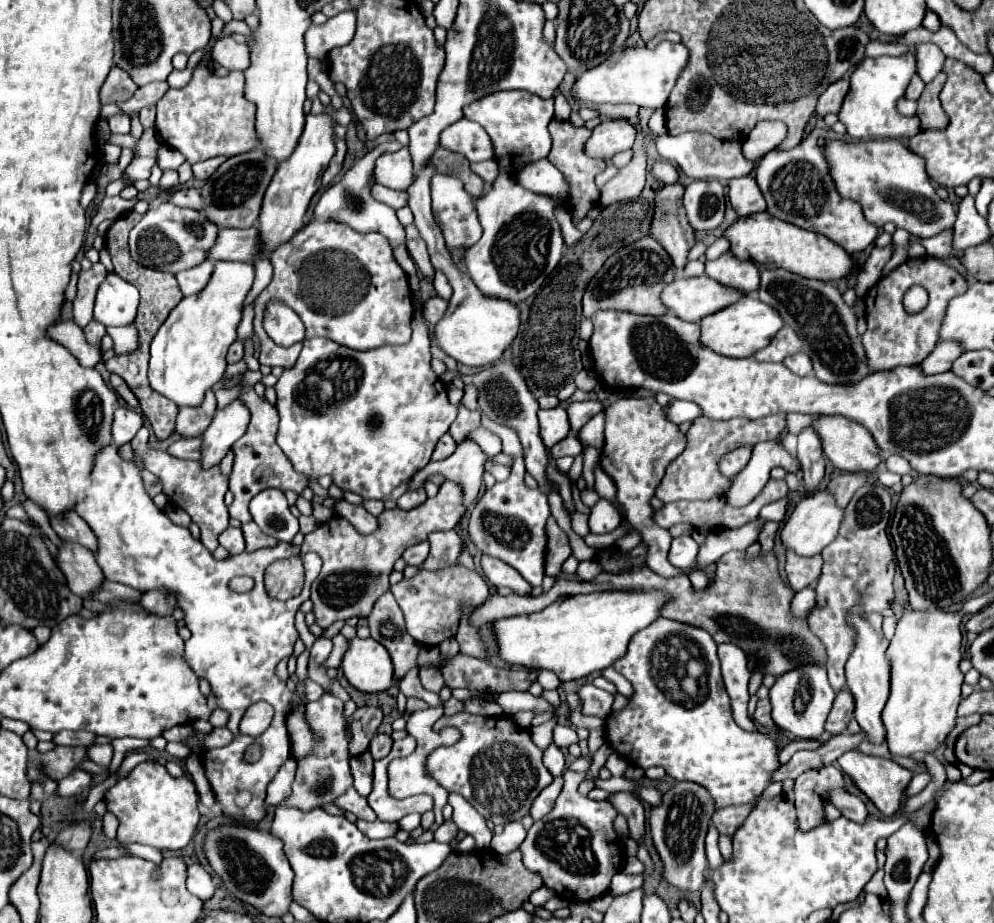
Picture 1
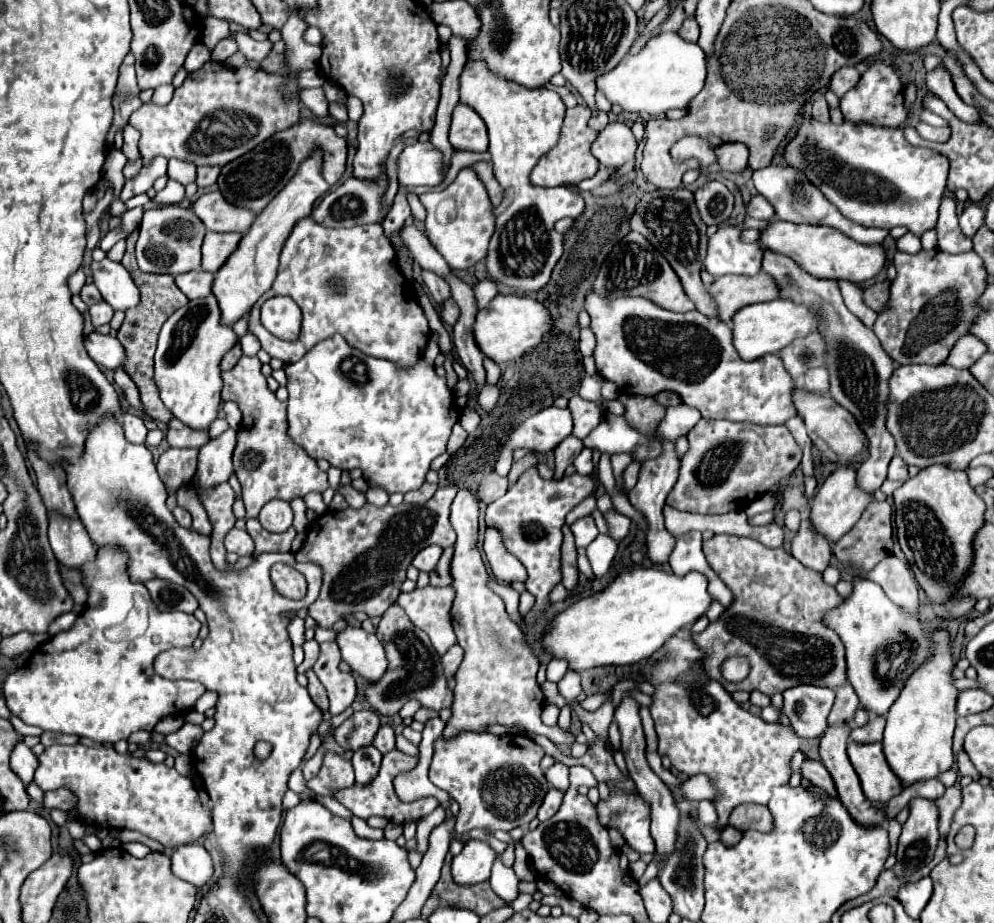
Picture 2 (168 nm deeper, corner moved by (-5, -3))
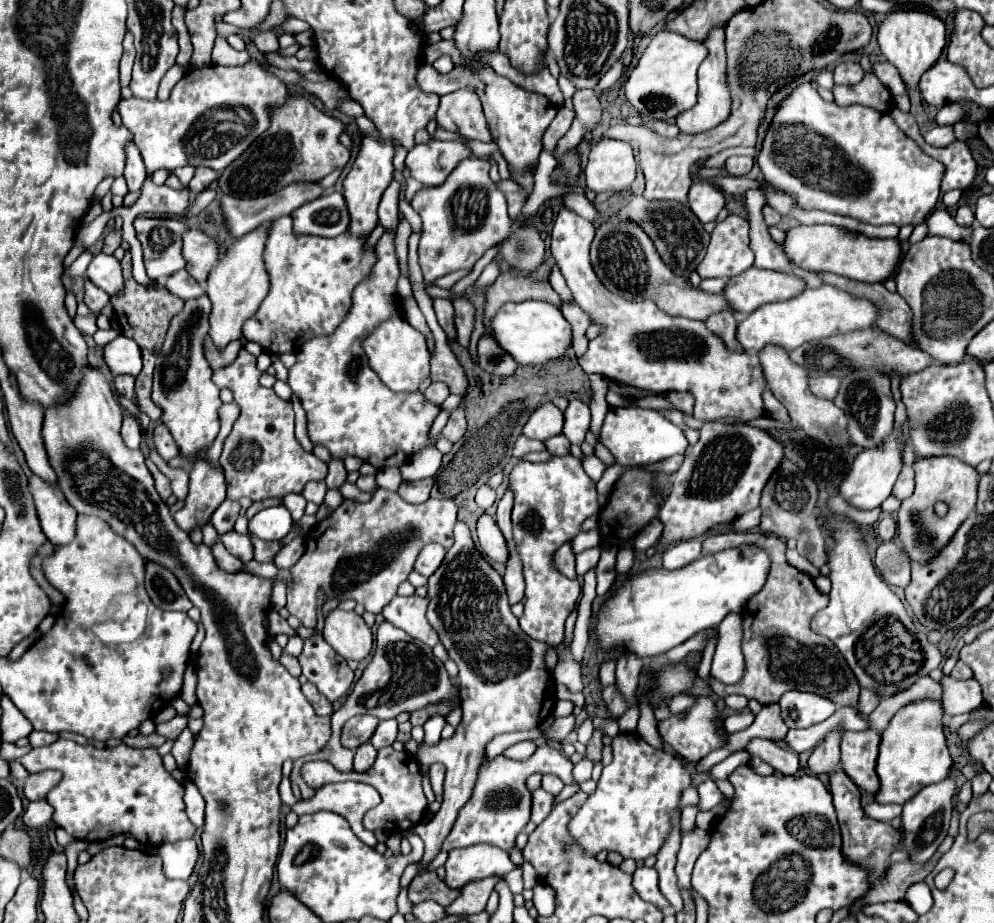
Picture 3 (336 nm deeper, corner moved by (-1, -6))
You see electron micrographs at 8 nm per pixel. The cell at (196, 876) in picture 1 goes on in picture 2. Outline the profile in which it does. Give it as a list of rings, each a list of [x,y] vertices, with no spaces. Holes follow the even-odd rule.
[[[181,845],[171,853],[171,871],[183,881],[193,883],[195,887],[203,887],[213,875],[211,855],[203,845]]]

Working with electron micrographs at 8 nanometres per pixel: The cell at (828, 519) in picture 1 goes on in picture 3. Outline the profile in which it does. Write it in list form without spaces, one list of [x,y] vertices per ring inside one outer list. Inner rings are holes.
[[[903,426],[901,434],[897,434],[893,430],[889,440],[881,448],[863,450],[855,458],[851,470],[845,474],[845,478],[839,482],[839,488],[837,488],[839,496],[843,496],[853,508],[857,508],[857,510],[873,510],[873,508],[881,506],[881,502],[891,494],[891,488],[893,488],[895,480],[897,480],[897,474],[899,474],[901,466],[903,466],[901,464],[901,446],[899,446],[901,436],[909,440],[909,432],[907,432],[905,426]]]

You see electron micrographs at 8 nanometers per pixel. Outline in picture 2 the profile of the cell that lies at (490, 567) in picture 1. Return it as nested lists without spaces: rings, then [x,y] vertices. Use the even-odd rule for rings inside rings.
[[[487,527],[485,531],[485,543],[483,543],[483,551],[487,555],[487,561],[491,565],[493,577],[497,581],[505,581],[505,583],[513,583],[513,581],[525,581],[527,573],[525,567],[521,565],[521,561],[517,557],[513,557],[505,545],[503,545],[503,537],[497,529]]]

